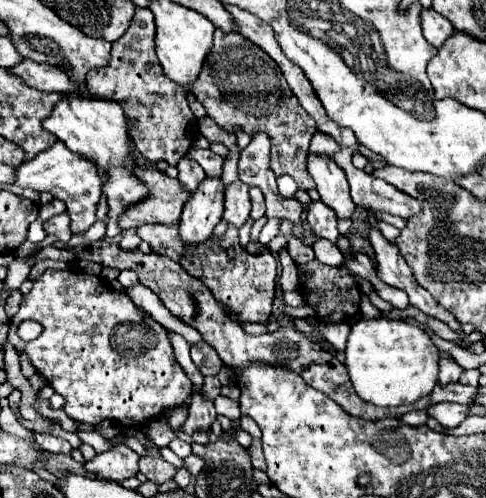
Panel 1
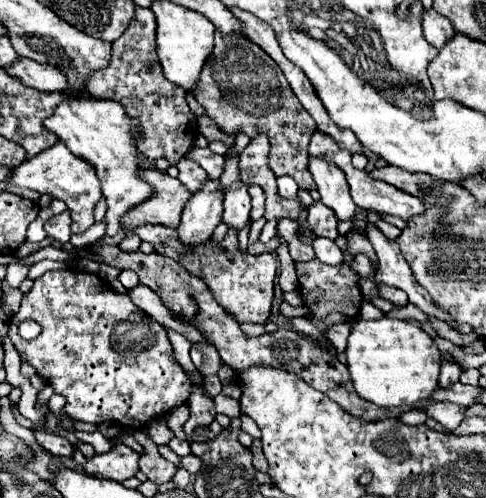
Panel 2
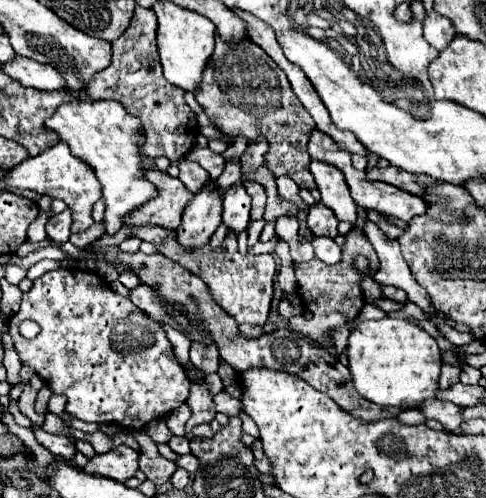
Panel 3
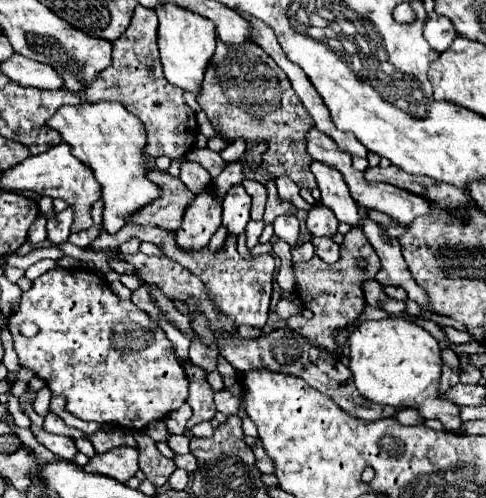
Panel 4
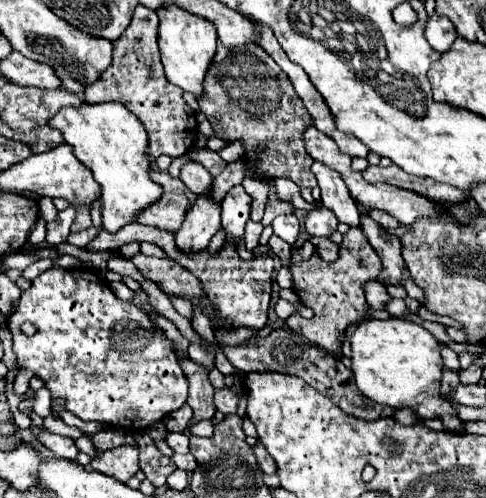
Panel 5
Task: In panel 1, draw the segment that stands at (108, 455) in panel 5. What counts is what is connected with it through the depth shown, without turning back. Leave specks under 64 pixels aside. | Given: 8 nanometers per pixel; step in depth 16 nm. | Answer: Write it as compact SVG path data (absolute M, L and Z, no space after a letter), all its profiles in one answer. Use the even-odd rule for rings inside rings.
M114 446L108 452L96 454L90 462L86 462L86 470L94 472L106 480L122 482L138 472L138 454L128 446Z

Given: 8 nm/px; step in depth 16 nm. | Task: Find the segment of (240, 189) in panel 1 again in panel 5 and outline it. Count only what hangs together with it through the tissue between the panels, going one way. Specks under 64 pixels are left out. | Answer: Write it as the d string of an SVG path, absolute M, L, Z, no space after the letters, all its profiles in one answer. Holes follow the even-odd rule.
M242 186L230 188L228 196L222 200L222 228L226 230L226 240L238 240L244 234L246 222L250 218L250 196Z

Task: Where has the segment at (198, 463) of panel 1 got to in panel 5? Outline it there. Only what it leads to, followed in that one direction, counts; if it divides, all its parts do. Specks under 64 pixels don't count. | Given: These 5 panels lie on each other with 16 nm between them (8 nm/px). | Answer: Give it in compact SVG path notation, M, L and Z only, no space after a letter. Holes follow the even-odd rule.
M174 454L174 456L172 456L172 462L174 462L178 468L186 470L186 472L194 472L194 470L196 470L196 458L194 458L192 454Z

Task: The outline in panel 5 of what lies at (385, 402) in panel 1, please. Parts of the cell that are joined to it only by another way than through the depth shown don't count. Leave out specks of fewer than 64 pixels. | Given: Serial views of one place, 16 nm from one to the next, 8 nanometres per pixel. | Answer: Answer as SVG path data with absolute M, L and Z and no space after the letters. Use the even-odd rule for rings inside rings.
M388 318L388 320L364 320L354 326L348 338L352 354L352 372L358 390L372 402L392 408L410 408L422 418L438 418L449 431L462 429L456 408L440 398L442 356L438 340L420 324Z

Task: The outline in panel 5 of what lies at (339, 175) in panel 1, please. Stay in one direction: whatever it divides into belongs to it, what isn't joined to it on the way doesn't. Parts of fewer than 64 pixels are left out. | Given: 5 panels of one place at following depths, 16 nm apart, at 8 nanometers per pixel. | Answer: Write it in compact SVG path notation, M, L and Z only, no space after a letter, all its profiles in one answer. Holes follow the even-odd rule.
M320 162L312 164L312 172L314 172L320 192L322 192L322 204L328 210L332 210L340 222L344 222L348 226L358 226L360 224L358 208L348 192L348 186L344 184L342 176L336 170L332 170Z

